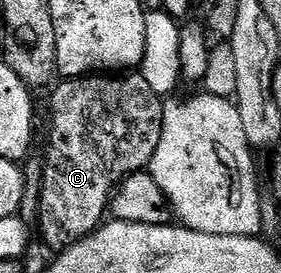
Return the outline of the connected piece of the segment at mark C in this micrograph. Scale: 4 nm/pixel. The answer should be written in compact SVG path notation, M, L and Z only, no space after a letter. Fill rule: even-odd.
M107 81L104 85L83 85L87 83L63 83L63 86L55 93L55 98L51 101L51 138L47 141L47 158L41 161L42 168L42 184L39 190L39 204L42 212L51 216L51 221L59 229L64 229L67 233L72 233L72 238L82 239L98 230L104 224L103 216L106 218L109 213L111 198L116 192L118 186L124 184L128 179L134 178L136 175L150 166L155 152L161 143L161 135L163 134L163 110L164 102L159 100L150 89L146 87L138 87L134 89L131 85L126 85L123 81Z

